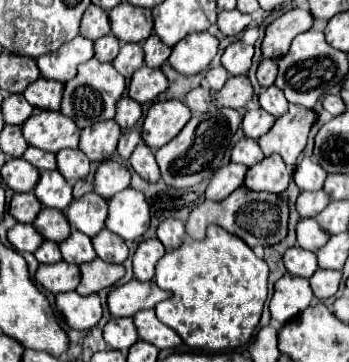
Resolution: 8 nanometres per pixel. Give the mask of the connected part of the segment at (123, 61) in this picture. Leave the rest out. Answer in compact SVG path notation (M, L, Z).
M123 44L121 52L113 60L113 66L119 74L123 74L127 80L133 76L135 70L143 66L143 48L141 44Z

